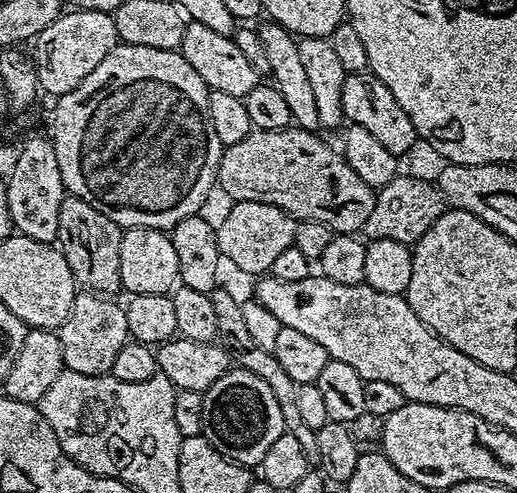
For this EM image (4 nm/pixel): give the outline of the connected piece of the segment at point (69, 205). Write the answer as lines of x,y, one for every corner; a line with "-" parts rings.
66,195
63,206
59,206
59,234
55,241
56,247
61,249
63,258
67,258
67,266
71,266
73,277
77,279
82,289
97,293
98,296
116,297
122,291
121,275
119,274
119,246
123,229
107,214
99,214
91,202
83,202
83,198

